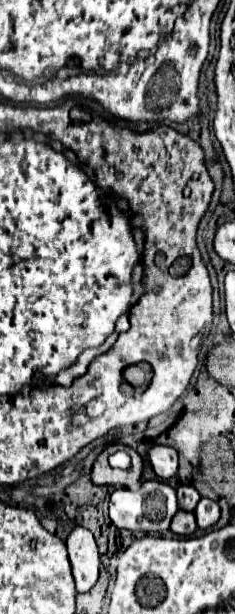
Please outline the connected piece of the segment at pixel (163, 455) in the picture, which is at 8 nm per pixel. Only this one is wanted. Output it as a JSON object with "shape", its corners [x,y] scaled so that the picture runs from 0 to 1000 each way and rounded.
{"shape":[[[647,726],[630,733],[638,756],[681,782],[723,782],[757,769],[757,736],[723,726]]]}

